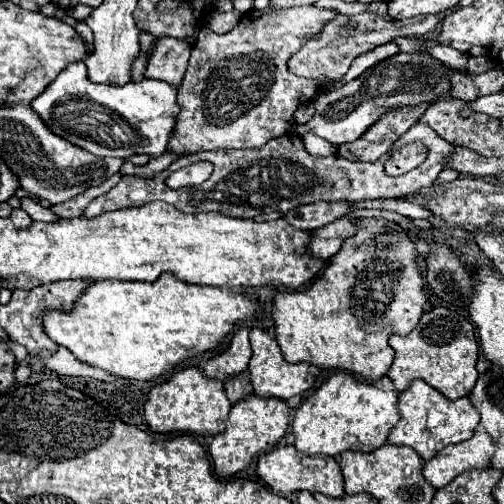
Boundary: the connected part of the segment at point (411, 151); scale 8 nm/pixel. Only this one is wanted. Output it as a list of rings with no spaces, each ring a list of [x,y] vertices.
[[[411,142],[391,154],[391,158],[385,162],[385,172],[389,176],[401,176],[403,172],[409,172],[423,160],[425,160],[425,146],[421,142]]]

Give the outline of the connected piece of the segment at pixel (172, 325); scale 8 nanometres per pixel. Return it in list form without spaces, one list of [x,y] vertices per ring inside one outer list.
[[[161,274],[157,282],[119,282],[119,280],[103,280],[103,282],[93,282],[83,290],[83,296],[79,296],[79,300],[75,302],[75,308],[71,312],[43,312],[43,330],[45,334],[59,346],[69,348],[81,362],[89,364],[89,366],[97,366],[113,376],[119,378],[129,378],[129,380],[153,380],[161,374],[171,372],[173,366],[183,364],[185,360],[193,358],[195,354],[201,354],[205,350],[213,350],[229,332],[233,332],[237,328],[237,324],[245,324],[249,318],[255,318],[259,314],[259,308],[247,300],[245,296],[231,292],[229,288],[217,288],[217,286],[201,286],[201,284],[187,284],[181,282],[179,278],[175,278],[173,274]]]

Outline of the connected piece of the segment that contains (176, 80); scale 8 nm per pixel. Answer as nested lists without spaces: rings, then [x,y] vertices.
[[[161,38],[149,56],[145,78],[163,80],[175,88],[183,82],[191,46],[179,38]]]

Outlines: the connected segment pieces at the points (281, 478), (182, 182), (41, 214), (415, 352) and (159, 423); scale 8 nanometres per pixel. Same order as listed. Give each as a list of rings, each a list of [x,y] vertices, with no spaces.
[[[275,446],[271,452],[261,454],[257,462],[257,472],[259,476],[271,486],[275,494],[289,494],[297,490],[309,490],[309,492],[321,492],[325,496],[343,496],[345,486],[343,486],[343,474],[341,466],[335,458],[331,456],[305,456],[299,452],[295,446]]]
[[[197,162],[197,164],[191,164],[187,168],[181,168],[181,170],[173,172],[167,178],[167,186],[173,188],[173,190],[189,188],[189,186],[199,186],[205,180],[209,180],[211,174],[213,174],[213,164],[211,162]]]
[[[21,198],[21,208],[23,208],[23,210],[25,210],[33,220],[43,220],[43,222],[57,220],[57,216],[55,216],[51,210],[39,206],[39,204],[33,202],[31,198]]]
[[[437,306],[423,314],[419,324],[407,336],[391,336],[389,344],[395,350],[395,360],[389,368],[389,378],[395,382],[395,388],[405,390],[411,380],[423,378],[435,390],[439,390],[449,400],[467,396],[477,382],[477,356],[479,344],[475,338],[475,326],[467,316],[455,312],[453,308]]]
[[[187,366],[179,368],[165,382],[151,388],[149,400],[145,402],[145,422],[153,432],[209,432],[213,436],[225,430],[229,408],[231,402],[225,396],[223,382],[203,376],[203,372],[195,366]]]

